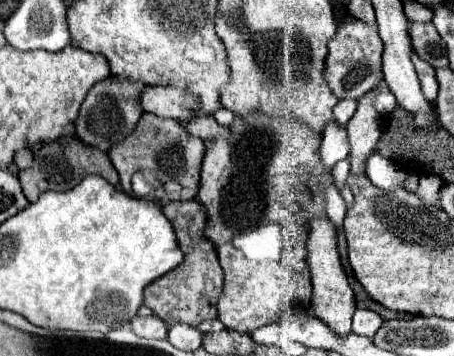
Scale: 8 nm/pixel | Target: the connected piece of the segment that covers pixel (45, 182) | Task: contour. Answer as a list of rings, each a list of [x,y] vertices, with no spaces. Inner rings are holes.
[[[61,137],[61,139],[55,139],[55,141],[47,141],[43,143],[35,155],[33,155],[33,163],[31,167],[27,169],[19,169],[17,177],[21,181],[21,187],[23,187],[23,193],[27,197],[27,201],[37,201],[39,195],[43,191],[49,191],[49,189],[55,189],[55,191],[69,191],[73,189],[83,177],[87,175],[101,175],[103,179],[107,179],[109,183],[113,185],[119,185],[119,175],[113,167],[113,163],[109,161],[107,153],[97,149],[97,147],[89,147],[85,145],[79,137]]]

